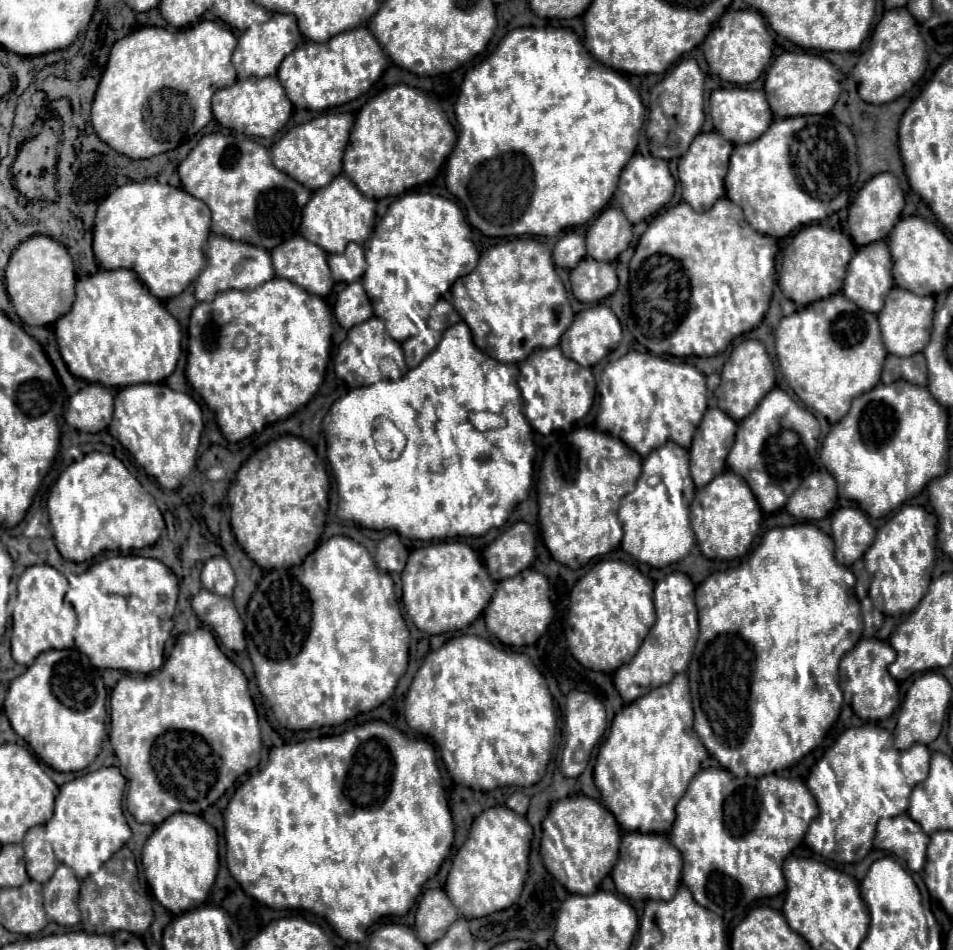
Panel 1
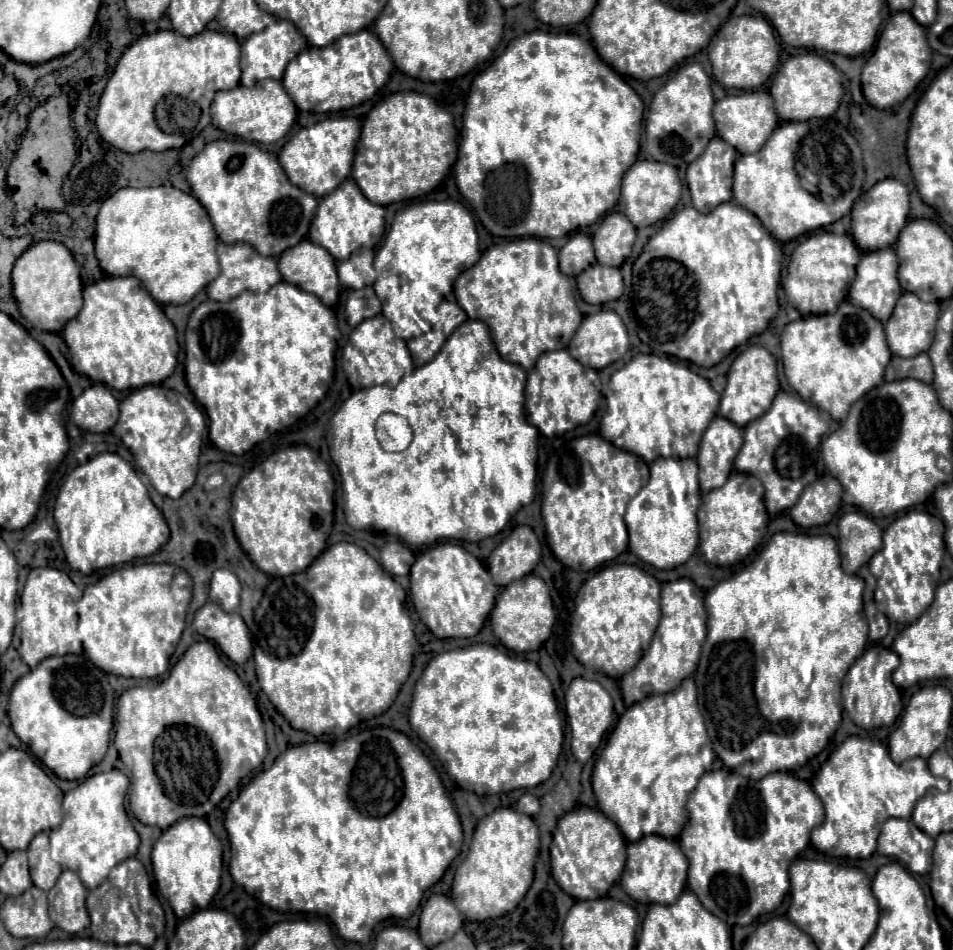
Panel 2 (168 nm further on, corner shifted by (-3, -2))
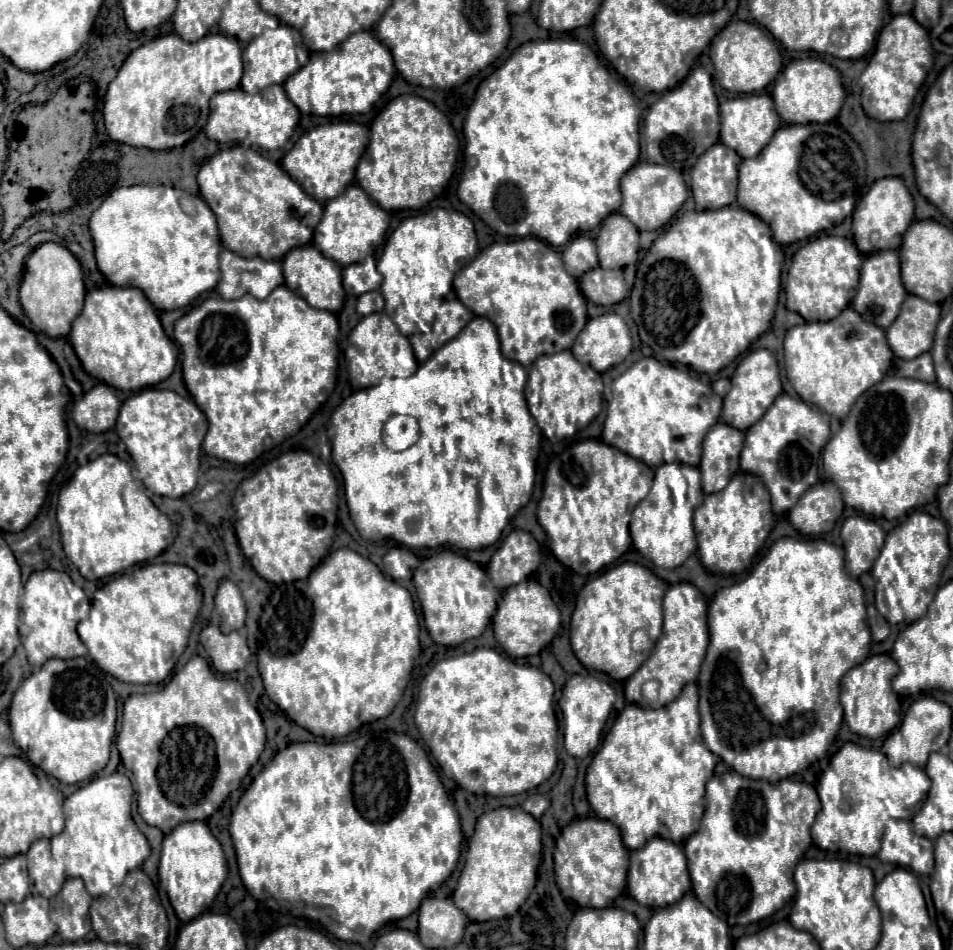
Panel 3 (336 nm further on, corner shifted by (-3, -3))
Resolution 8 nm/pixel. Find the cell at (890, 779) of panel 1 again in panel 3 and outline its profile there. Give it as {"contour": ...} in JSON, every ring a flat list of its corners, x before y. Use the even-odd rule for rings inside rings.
{"contour":[[848,742,831,758,816,790,822,800,822,810,812,824,812,840,822,850,838,852,840,848,850,854,874,856,880,850,886,822,890,818,910,820,920,800,924,800,930,790,930,778,918,766,904,764,892,768,882,752]]}

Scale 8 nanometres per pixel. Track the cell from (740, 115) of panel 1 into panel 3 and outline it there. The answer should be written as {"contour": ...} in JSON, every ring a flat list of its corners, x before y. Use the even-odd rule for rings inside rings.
{"contour":[[750,94,720,104,720,142,736,150,742,158,754,158,770,142,772,134,780,128,780,116,774,110,774,102,766,94]]}

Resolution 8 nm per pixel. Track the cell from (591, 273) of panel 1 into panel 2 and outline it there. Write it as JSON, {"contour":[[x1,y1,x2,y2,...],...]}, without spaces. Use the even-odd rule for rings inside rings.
{"contour":[[594,263,588,269,584,269,576,277,576,285,578,285,582,299,592,305,616,301,624,291,620,269,606,267,600,263]]}

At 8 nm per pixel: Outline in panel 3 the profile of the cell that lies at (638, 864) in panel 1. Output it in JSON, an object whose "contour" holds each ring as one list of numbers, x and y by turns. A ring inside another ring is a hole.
{"contour":[[652,838,640,850,630,852,630,870,628,870,628,892,630,896,650,908,664,908,676,904,686,892,690,892,690,874,684,858,682,846,668,842,664,838]]}

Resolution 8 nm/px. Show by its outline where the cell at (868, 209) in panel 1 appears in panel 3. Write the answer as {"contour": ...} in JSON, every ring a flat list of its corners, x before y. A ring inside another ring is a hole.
{"contour":[[888,176,876,180,854,210,852,232,854,232,856,248,864,254,878,250,898,250,902,244,902,236,910,226,912,218,914,218,914,198,910,196,902,178]]}

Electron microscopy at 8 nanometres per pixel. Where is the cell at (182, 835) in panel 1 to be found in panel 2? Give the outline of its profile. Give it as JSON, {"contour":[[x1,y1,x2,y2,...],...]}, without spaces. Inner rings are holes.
{"contour":[[182,817,162,831,160,839,154,843,152,865,158,891,166,897,174,913,184,919,194,911,206,909,216,895,222,875,222,845,206,819]]}

